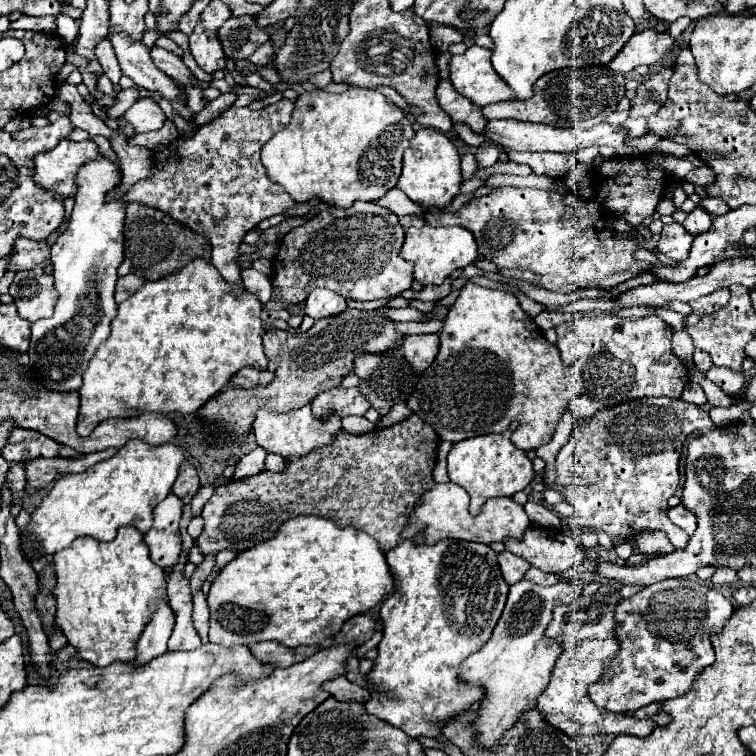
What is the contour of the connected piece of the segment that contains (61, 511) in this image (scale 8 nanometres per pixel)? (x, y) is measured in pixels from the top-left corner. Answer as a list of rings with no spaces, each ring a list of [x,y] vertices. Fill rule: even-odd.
[[[128,440],[112,458],[88,468],[84,474],[64,474],[64,478],[58,478],[52,492],[32,514],[28,532],[40,542],[44,554],[68,548],[78,536],[112,540],[124,524],[132,524],[146,534],[152,526],[152,510],[170,494],[182,462],[184,450],[176,444],[150,446],[142,440]]]

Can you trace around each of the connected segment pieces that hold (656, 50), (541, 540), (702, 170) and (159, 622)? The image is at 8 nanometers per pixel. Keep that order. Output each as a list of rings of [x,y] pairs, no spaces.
[[[642,30],[642,32],[636,32],[624,44],[624,50],[620,50],[620,54],[616,54],[616,58],[612,58],[612,62],[608,62],[606,66],[622,74],[642,64],[652,66],[666,54],[666,50],[672,48],[672,44],[674,44],[674,38],[668,34],[660,34],[656,30]]]
[[[530,526],[524,532],[522,540],[506,538],[504,544],[506,544],[508,552],[528,560],[534,568],[540,568],[542,572],[564,572],[584,560],[584,550],[582,550],[582,546],[578,546],[578,542],[572,536],[566,536],[556,530],[544,530],[542,526]]]
[[[702,164],[696,170],[692,170],[686,176],[686,180],[692,184],[698,184],[698,186],[710,186],[715,181],[714,170],[708,164]]]
[[[168,596],[160,598],[158,600],[158,606],[156,606],[156,612],[152,614],[150,622],[146,624],[140,640],[138,640],[138,646],[136,646],[136,660],[132,662],[132,666],[144,666],[146,662],[162,656],[168,648],[166,648],[166,642],[174,630],[174,624],[176,624],[176,618],[174,618],[174,612],[170,610],[170,602],[168,602]]]

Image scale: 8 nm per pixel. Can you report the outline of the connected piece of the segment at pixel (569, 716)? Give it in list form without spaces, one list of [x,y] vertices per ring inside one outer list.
[[[604,584],[598,592],[590,596],[576,598],[572,604],[554,608],[554,620],[550,622],[546,634],[554,636],[562,644],[562,654],[556,660],[556,666],[552,670],[550,684],[538,698],[538,710],[540,714],[558,730],[566,732],[568,736],[596,736],[596,734],[634,734],[634,736],[648,736],[654,730],[654,722],[650,720],[638,720],[628,714],[616,714],[610,710],[604,710],[596,706],[588,694],[588,686],[592,682],[600,682],[604,678],[604,664],[612,662],[616,656],[616,650],[620,650],[620,644],[616,642],[616,606],[620,604],[622,596],[618,592],[618,586]]]

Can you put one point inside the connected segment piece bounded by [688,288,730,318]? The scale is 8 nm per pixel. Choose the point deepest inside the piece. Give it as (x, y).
(705, 305)

